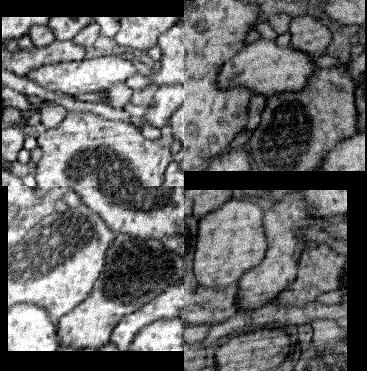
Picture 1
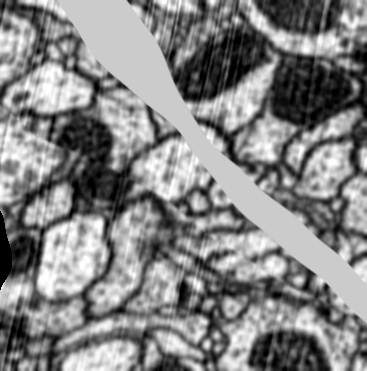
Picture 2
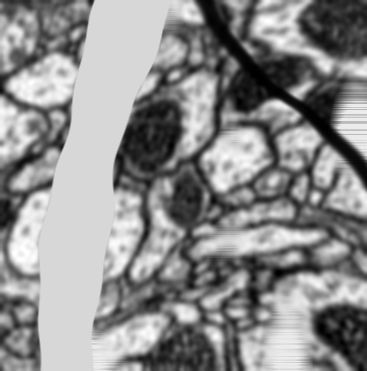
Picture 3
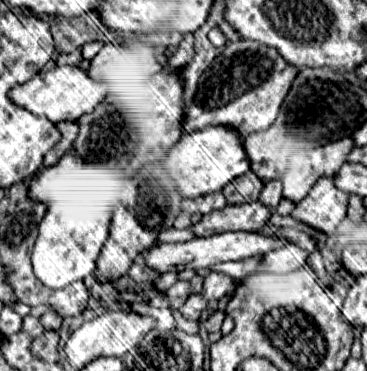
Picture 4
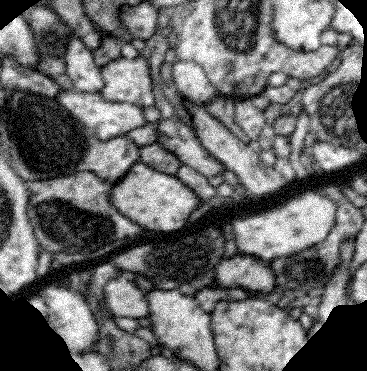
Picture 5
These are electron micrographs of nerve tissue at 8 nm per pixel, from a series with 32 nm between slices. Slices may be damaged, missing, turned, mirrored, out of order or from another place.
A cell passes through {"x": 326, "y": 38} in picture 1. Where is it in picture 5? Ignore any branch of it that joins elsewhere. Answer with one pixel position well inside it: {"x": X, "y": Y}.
{"x": 125, "y": 298}

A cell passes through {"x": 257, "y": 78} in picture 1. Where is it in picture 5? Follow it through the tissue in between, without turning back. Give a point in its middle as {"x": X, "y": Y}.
{"x": 180, "y": 323}

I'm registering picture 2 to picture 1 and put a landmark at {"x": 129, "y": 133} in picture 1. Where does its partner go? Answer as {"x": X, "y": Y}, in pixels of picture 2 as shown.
{"x": 315, "y": 320}

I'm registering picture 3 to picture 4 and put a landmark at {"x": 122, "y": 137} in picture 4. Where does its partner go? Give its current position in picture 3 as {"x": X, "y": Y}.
{"x": 164, "y": 129}

